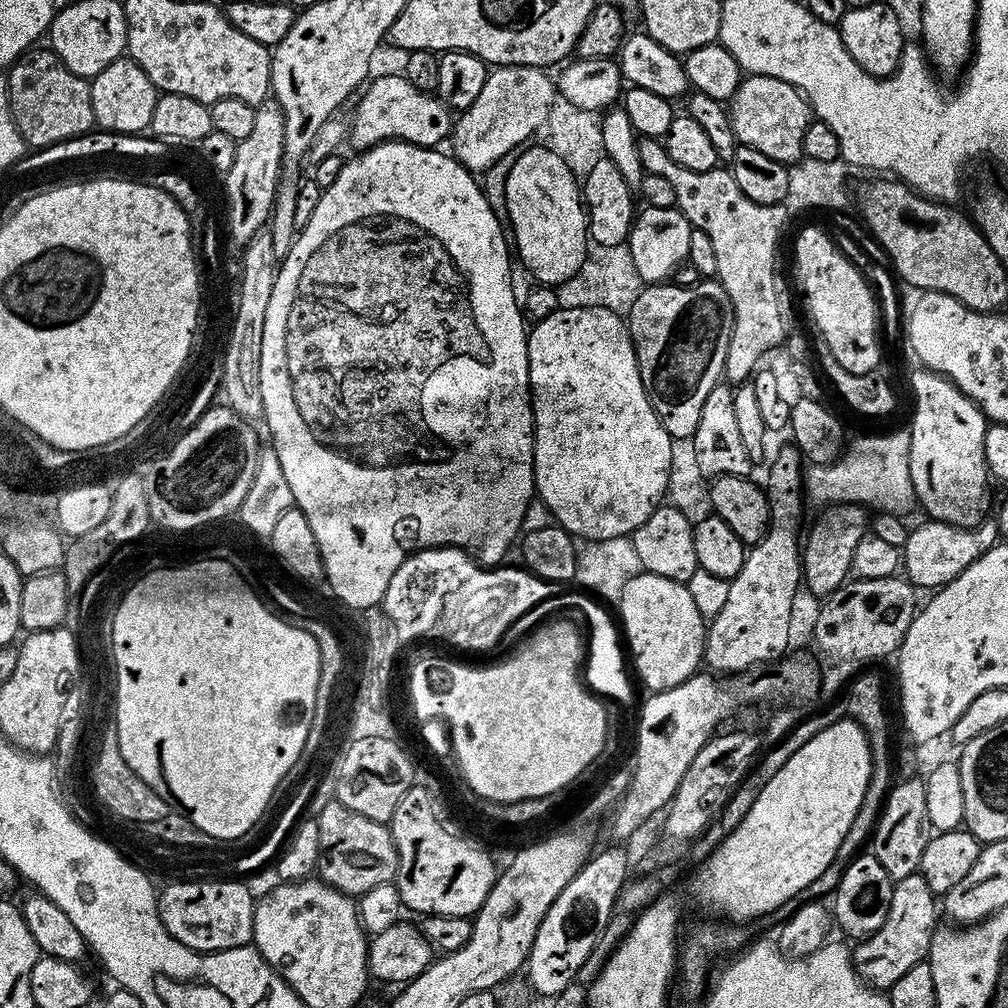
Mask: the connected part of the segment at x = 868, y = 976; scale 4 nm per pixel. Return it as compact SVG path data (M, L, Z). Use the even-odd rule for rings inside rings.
M919 872L910 874L906 878L895 881L892 889L892 901L890 902L890 914L886 914L886 922L882 922L882 930L878 930L867 940L859 941L851 949L852 965L856 968L856 975L864 981L865 984L877 990L891 990L894 982L910 970L910 966L921 963L927 957L928 948L932 945L932 935L936 933L938 921L936 921L936 908L938 912L937 893L926 886L926 878L922 878Z

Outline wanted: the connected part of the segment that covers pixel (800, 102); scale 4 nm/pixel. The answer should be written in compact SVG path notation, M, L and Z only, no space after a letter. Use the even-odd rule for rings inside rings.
M748 74L732 95L730 119L737 141L743 147L762 150L766 158L792 166L796 159L804 156L806 130L813 122L814 113L804 93L790 86L790 82L782 82L773 76Z

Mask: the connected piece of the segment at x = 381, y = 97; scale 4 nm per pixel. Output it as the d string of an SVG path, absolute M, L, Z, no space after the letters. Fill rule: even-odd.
M403 74L380 76L373 84L372 82L373 80L359 93L360 101L352 112L352 124L350 120L350 127L346 132L347 143L352 143L356 150L367 150L375 144L385 142L436 148L443 145L440 144L443 140L445 143L451 137L454 116L439 96L418 90Z

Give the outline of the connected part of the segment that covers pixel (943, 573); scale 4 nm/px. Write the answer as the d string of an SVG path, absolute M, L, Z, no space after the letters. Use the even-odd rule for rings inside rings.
M925 519L925 524L913 527L909 531L902 549L902 572L917 589L935 590L942 588L966 566L970 566L980 557L981 552L990 550L998 543L998 529L995 519L985 519L984 523L974 528L959 528L941 520Z

